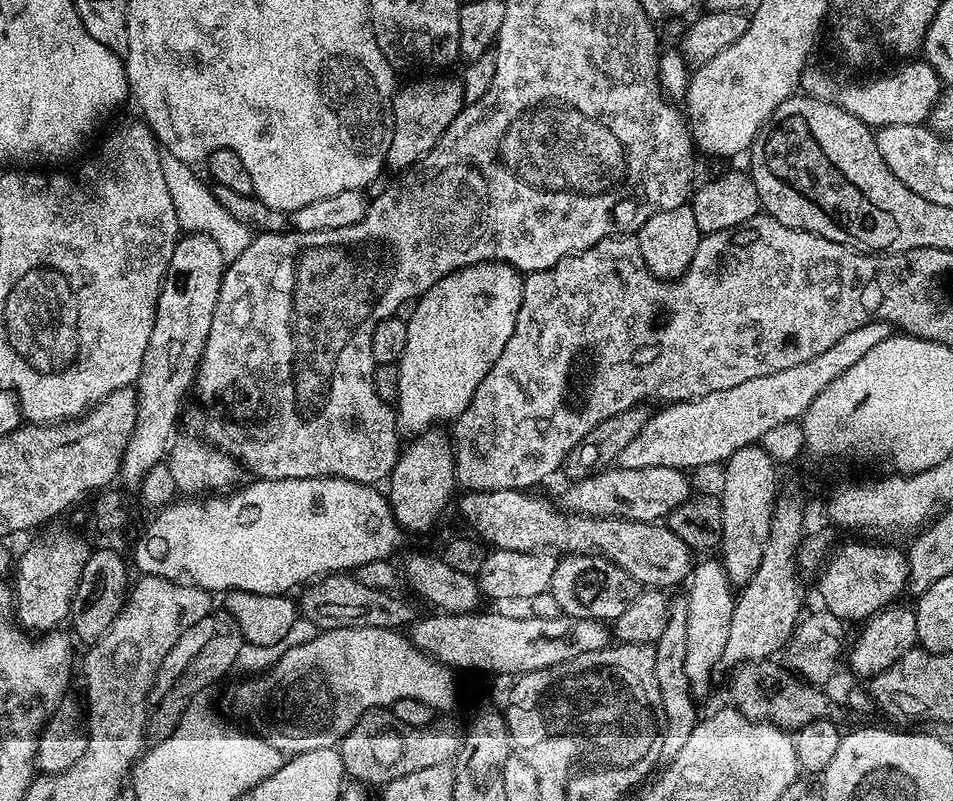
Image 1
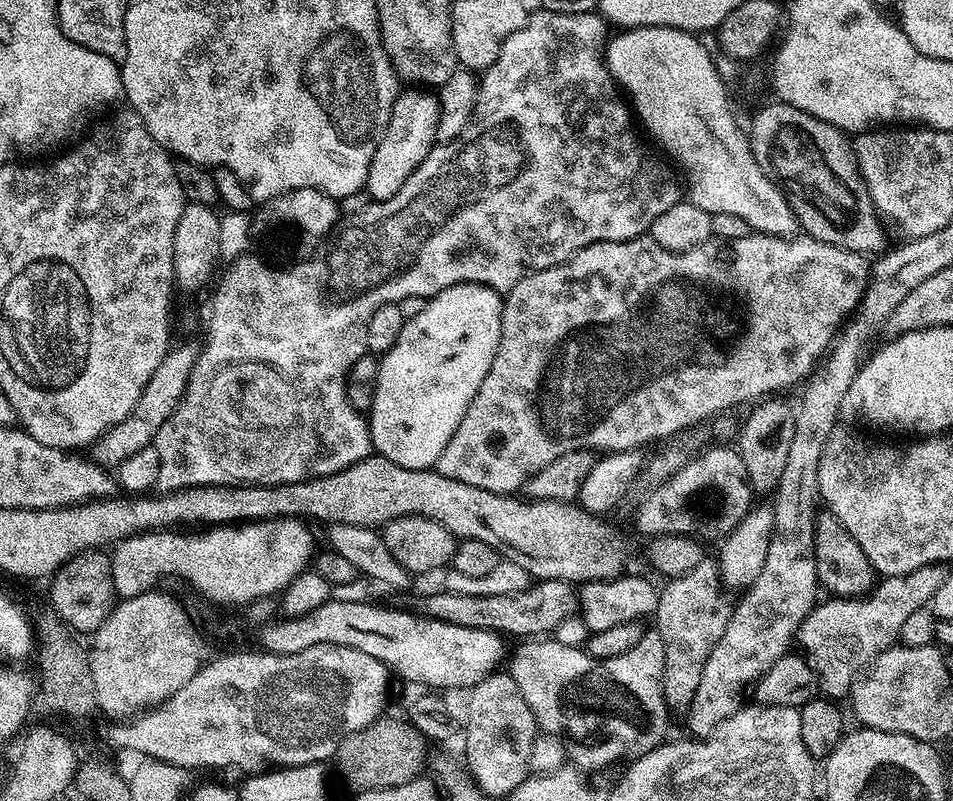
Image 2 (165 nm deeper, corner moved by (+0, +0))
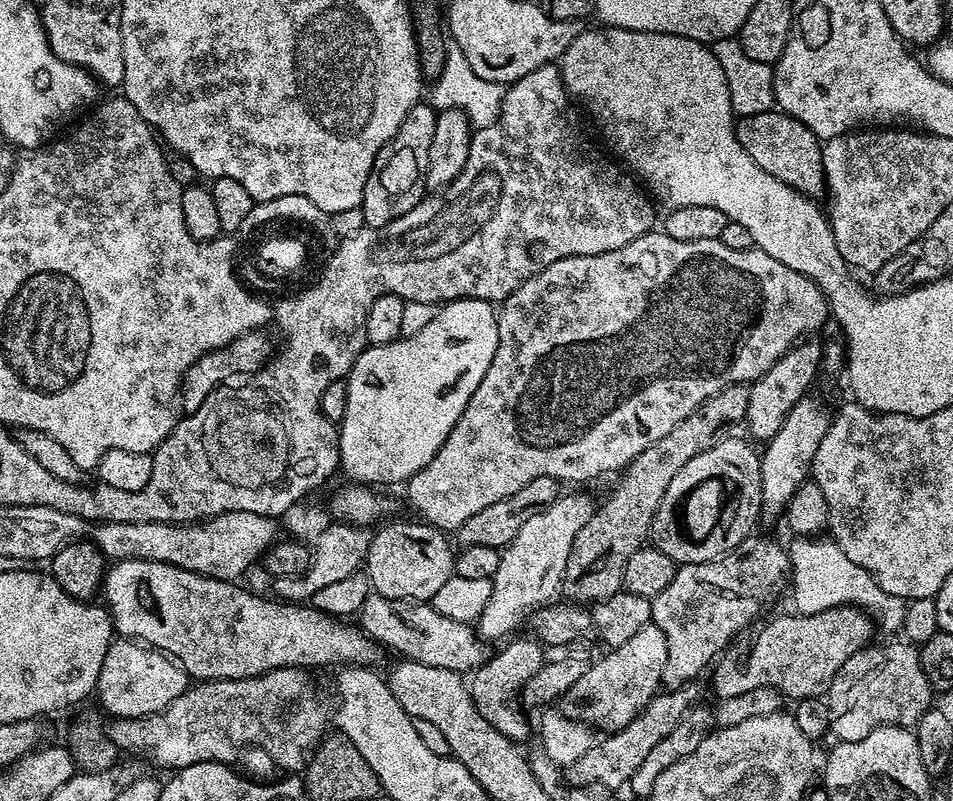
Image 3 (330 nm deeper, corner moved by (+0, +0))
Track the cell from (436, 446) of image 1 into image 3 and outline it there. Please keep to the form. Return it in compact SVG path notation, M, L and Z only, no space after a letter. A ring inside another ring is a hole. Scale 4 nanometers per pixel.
M385 523L375 529L366 559L366 573L375 595L391 600L428 602L454 575L454 548L450 540L448 545L444 537L447 535L430 524L415 523Z

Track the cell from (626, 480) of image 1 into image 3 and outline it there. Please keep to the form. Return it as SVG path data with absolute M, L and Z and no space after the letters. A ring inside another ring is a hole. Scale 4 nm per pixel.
M721 438L710 450L690 458L674 474L674 482L666 486L666 494L652 519L650 536L655 548L677 565L701 564L725 556L753 535L752 527L756 519L761 519L760 456L747 439L728 439Z

